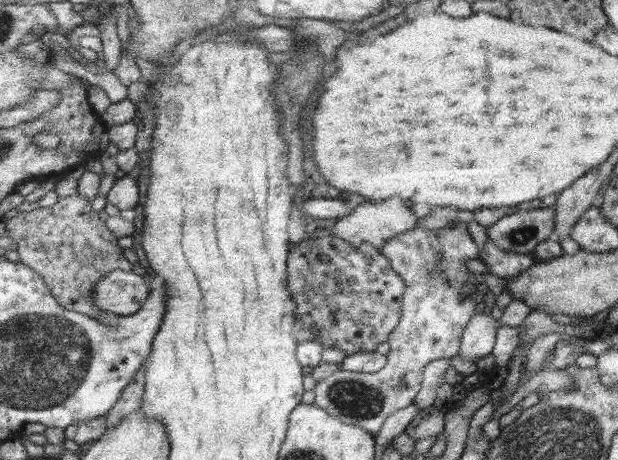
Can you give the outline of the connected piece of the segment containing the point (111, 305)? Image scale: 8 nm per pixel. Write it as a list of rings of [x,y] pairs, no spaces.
[[[116,270],[95,287],[94,300],[116,317],[136,315],[152,295],[150,282],[137,271]]]

